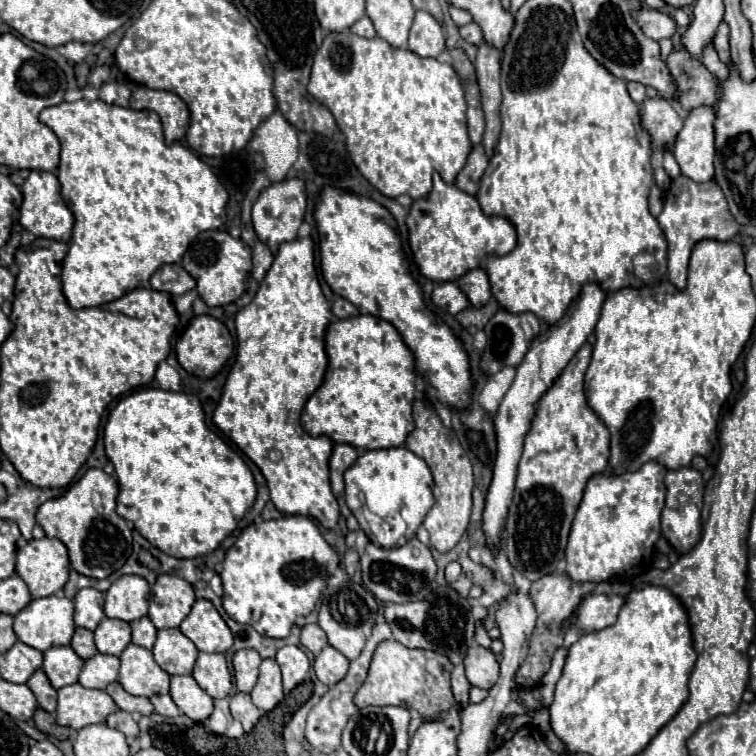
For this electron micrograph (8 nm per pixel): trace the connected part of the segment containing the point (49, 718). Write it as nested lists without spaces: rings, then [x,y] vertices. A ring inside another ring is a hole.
[[[39,708],[39,710],[35,712],[33,720],[35,720],[35,726],[37,726],[41,732],[45,732],[45,734],[49,734],[49,736],[55,736],[55,738],[59,738],[59,740],[67,738],[67,728],[57,726],[53,714],[49,714],[49,712],[45,712],[45,710]]]

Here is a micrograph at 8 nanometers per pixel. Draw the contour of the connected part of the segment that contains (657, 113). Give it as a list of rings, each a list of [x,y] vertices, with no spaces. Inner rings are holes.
[[[647,98],[639,108],[641,124],[649,132],[653,144],[657,144],[661,150],[671,146],[683,126],[683,120],[675,108],[663,98]]]

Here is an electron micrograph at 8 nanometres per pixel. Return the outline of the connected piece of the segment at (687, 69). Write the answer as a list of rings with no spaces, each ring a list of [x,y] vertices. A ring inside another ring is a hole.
[[[675,48],[667,56],[667,66],[679,84],[677,102],[685,110],[693,110],[703,104],[715,104],[717,78],[703,66],[703,62],[693,58],[685,48]]]

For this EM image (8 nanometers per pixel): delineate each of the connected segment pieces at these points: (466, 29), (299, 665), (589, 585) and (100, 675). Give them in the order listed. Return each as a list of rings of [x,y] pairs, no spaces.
[[[471,22],[471,24],[467,24],[467,26],[461,26],[461,28],[459,28],[459,34],[461,34],[461,38],[467,40],[469,44],[479,46],[479,44],[483,42],[483,30],[481,30],[475,22]]]
[[[283,646],[277,652],[277,664],[281,666],[283,672],[283,686],[285,692],[293,690],[297,684],[303,682],[303,678],[307,676],[311,664],[309,658],[305,656],[305,652],[299,646]]]
[[[545,574],[543,578],[535,580],[531,584],[531,598],[535,602],[539,620],[531,638],[531,646],[529,646],[529,654],[527,660],[523,662],[523,666],[517,672],[515,682],[519,686],[527,686],[533,688],[541,682],[541,678],[545,676],[545,672],[551,666],[551,658],[555,654],[555,650],[563,644],[563,634],[565,634],[565,626],[575,610],[575,606],[581,602],[581,598],[591,592],[597,586],[597,582],[573,582],[567,574]]]
[[[95,654],[83,664],[79,674],[79,684],[85,688],[107,688],[111,682],[117,680],[119,674],[119,658],[111,654]]]

